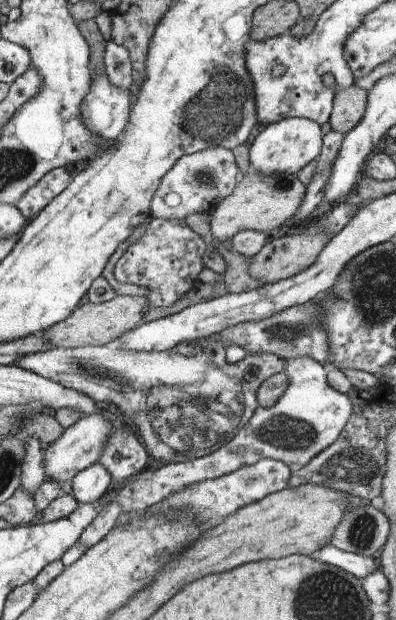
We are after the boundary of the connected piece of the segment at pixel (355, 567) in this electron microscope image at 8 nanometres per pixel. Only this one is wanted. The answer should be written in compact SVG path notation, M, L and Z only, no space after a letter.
M328 544L322 550L316 551L311 557L322 561L322 563L332 563L334 567L342 568L343 571L350 572L351 575L360 580L380 569L377 557L365 557L351 552L344 552L331 544Z

